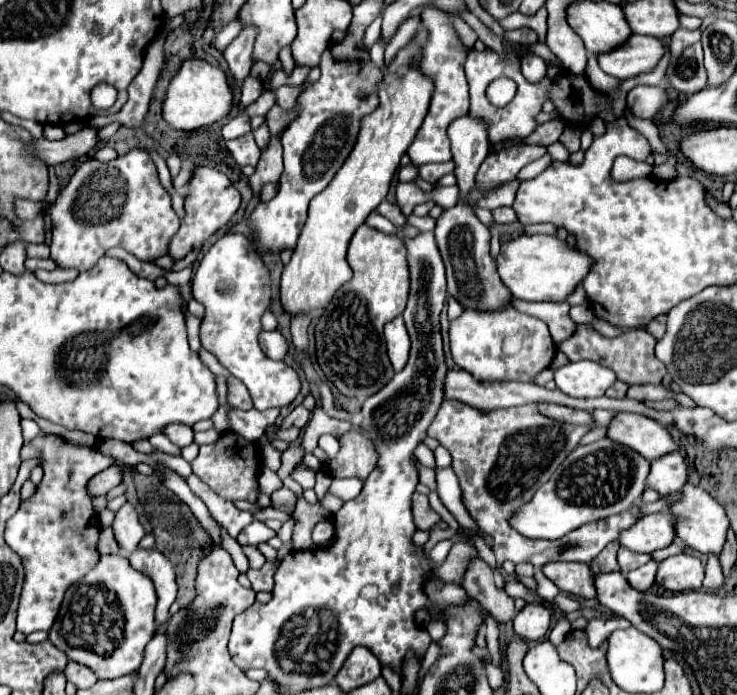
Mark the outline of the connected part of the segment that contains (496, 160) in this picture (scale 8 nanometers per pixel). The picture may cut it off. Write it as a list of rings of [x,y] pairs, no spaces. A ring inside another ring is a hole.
[[[515,144],[497,154],[489,154],[477,172],[477,188],[495,190],[505,182],[515,180],[523,166],[541,158],[545,152],[547,148],[539,144]]]

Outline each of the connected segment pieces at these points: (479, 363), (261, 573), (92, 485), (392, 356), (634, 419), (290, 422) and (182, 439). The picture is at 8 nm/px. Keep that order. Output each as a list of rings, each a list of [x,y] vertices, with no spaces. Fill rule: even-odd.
[[[513,306],[503,308],[503,310],[495,310],[495,312],[491,312],[491,310],[481,312],[475,308],[465,308],[459,318],[449,322],[449,346],[451,346],[453,362],[461,370],[471,372],[471,376],[475,376],[477,382],[495,382],[495,380],[497,382],[503,382],[503,380],[505,382],[507,380],[533,382],[533,378],[541,370],[551,366],[551,362],[557,354],[557,348],[555,348],[555,342],[551,340],[547,324],[543,324],[543,320],[539,320],[539,318],[517,312]]]
[[[267,562],[263,568],[259,570],[247,570],[247,578],[251,580],[253,584],[253,590],[255,592],[271,592],[273,590],[273,576],[275,576],[275,570],[277,570],[277,562]]]
[[[109,466],[107,470],[99,472],[89,484],[87,484],[87,492],[91,496],[105,496],[111,488],[115,488],[121,482],[121,468],[119,466]]]
[[[397,316],[385,324],[385,340],[387,340],[389,360],[395,368],[395,372],[401,372],[407,364],[409,350],[411,350],[411,340],[409,340],[403,316]]]
[[[621,412],[609,424],[607,436],[619,444],[635,448],[641,456],[647,456],[647,460],[657,460],[679,448],[665,426],[643,414]]]
[[[297,406],[297,408],[283,420],[283,428],[289,428],[289,426],[303,428],[303,426],[309,422],[309,416],[311,416],[311,412],[309,412],[305,406]]]
[[[167,424],[167,426],[163,428],[163,434],[165,434],[173,444],[177,444],[179,448],[185,448],[185,446],[189,446],[189,444],[193,442],[193,430],[191,430],[191,426],[187,426],[187,424]]]

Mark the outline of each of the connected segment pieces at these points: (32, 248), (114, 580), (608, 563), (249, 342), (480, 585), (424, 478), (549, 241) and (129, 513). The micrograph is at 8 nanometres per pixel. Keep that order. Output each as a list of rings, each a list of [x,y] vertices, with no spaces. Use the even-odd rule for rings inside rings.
[[[27,244],[27,256],[29,258],[49,258],[49,246],[47,244]]]
[[[121,554],[99,556],[99,562],[83,578],[79,578],[75,584],[67,588],[57,620],[49,630],[49,640],[59,650],[63,650],[69,660],[87,664],[91,670],[95,670],[99,678],[119,678],[123,674],[131,674],[143,662],[143,650],[147,646],[147,640],[151,640],[151,636],[155,634],[153,614],[155,614],[155,588],[151,580],[141,572],[137,572],[135,568],[131,568],[129,560]],[[75,622],[81,622],[81,626],[75,628]]]
[[[617,542],[607,544],[607,546],[603,548],[603,552],[589,562],[593,574],[599,574],[599,572],[619,572],[617,550],[619,550],[619,544],[617,544]]]
[[[227,234],[219,238],[203,256],[191,280],[193,298],[205,306],[201,320],[201,344],[209,350],[223,368],[239,378],[253,400],[255,410],[281,408],[295,400],[301,382],[293,368],[263,356],[257,336],[261,332],[261,314],[269,310],[271,288],[269,270],[253,244],[243,234]]]
[[[479,556],[471,558],[467,564],[463,588],[471,598],[479,600],[497,622],[507,622],[515,616],[513,598],[495,586],[493,570]]]
[[[413,456],[413,460],[415,461],[419,472],[419,482],[427,486],[430,490],[436,490],[437,484],[435,471],[433,469],[422,466],[415,456]]]
[[[547,234],[521,236],[503,244],[497,258],[497,270],[513,296],[529,302],[563,302],[585,280],[593,262],[591,256],[569,246],[565,240]]]
[[[123,504],[121,510],[115,514],[113,534],[115,534],[117,544],[119,544],[125,552],[137,550],[141,538],[145,536],[145,530],[143,530],[143,526],[139,524],[137,512],[135,512],[135,508],[133,508],[131,504]]]

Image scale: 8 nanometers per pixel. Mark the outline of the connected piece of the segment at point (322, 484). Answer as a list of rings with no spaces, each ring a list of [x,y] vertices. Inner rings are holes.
[[[317,472],[314,491],[319,501],[324,497],[325,493],[327,493],[328,488],[332,483],[332,480],[333,477],[330,474],[328,474],[328,472]]]

